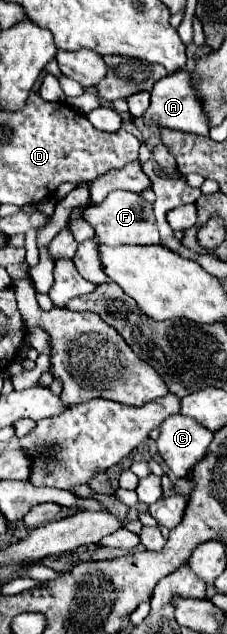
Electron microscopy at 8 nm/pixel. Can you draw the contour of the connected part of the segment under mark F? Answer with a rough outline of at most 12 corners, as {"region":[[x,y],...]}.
{"region":[[115,190],[83,218],[107,246],[157,244],[153,204]]}

